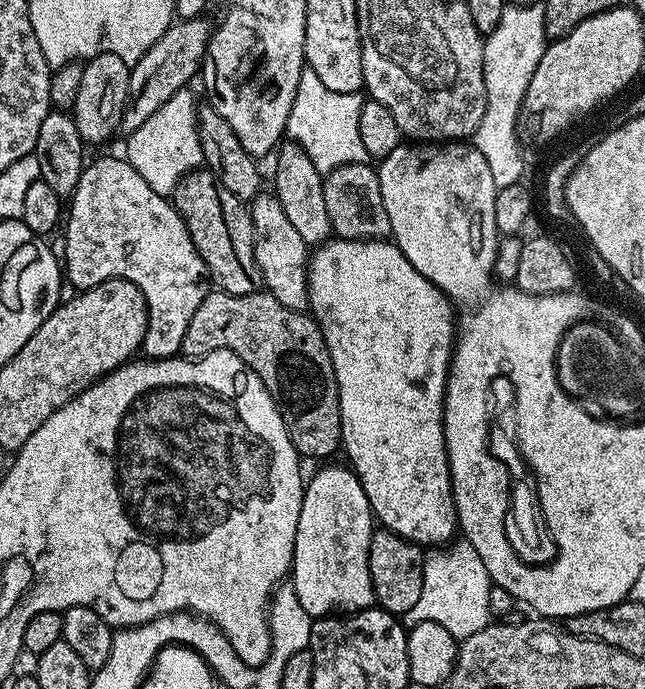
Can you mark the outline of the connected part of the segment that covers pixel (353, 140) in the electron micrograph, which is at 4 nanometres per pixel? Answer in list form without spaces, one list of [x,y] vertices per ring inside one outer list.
[[[305,66],[298,82],[296,101],[290,110],[287,139],[292,139],[289,141],[306,153],[322,174],[329,174],[347,164],[363,164],[369,159],[366,146],[362,146],[362,134],[358,134],[358,118],[364,101],[360,92],[338,94],[338,90],[329,90],[318,74]]]

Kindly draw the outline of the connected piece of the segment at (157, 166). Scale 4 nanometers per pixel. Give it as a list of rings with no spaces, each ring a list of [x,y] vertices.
[[[188,88],[178,90],[166,106],[154,110],[132,136],[127,137],[129,164],[146,178],[146,186],[160,196],[171,197],[181,187],[182,181],[189,174],[201,167],[200,130],[198,127],[198,105]]]

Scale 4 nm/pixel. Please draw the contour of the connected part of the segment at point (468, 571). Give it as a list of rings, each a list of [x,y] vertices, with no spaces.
[[[459,542],[454,548],[446,551],[436,550],[425,557],[421,597],[410,611],[400,617],[401,624],[407,630],[420,622],[437,622],[450,631],[452,637],[462,641],[478,630],[486,628],[490,622],[490,590],[492,583],[482,558],[469,542]]]

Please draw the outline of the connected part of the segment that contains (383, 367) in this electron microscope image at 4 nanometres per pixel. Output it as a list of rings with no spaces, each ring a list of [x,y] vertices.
[[[339,238],[329,239],[327,242],[319,245],[311,253],[310,256],[310,273],[308,285],[308,300],[310,303],[310,312],[317,324],[319,324],[324,341],[326,342],[326,350],[330,350],[330,362],[334,366],[334,374],[338,382],[338,394],[340,395],[340,438],[342,441],[342,452],[348,455],[347,463],[350,465],[356,477],[362,482],[362,490],[366,490],[366,498],[372,507],[373,517],[377,521],[380,520],[385,529],[390,532],[396,532],[402,539],[415,542],[417,545],[425,546],[424,544],[436,544],[432,546],[440,546],[443,540],[448,540],[452,536],[452,531],[455,533],[458,528],[458,521],[456,518],[456,503],[452,497],[452,479],[450,478],[450,466],[448,465],[448,451],[446,450],[446,438],[444,437],[444,399],[445,393],[448,391],[449,373],[452,367],[454,357],[454,341],[458,336],[458,328],[456,332],[456,316],[452,313],[453,301],[440,288],[436,288],[428,281],[422,274],[418,274],[418,270],[414,270],[414,266],[404,255],[402,250],[396,247],[395,243],[388,240],[341,240]]]

